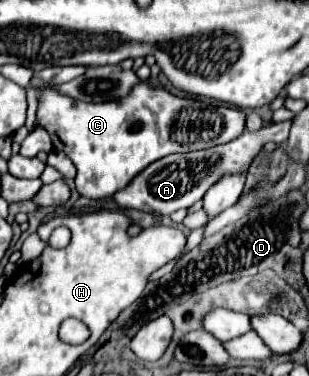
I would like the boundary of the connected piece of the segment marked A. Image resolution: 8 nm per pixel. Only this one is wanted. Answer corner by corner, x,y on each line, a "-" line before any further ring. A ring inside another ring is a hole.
291,121
283,123
271,123
267,127
261,127
259,131
245,131
241,137
211,147
203,151
191,151
191,153
173,153
167,155
155,163
151,163
145,171
141,171
125,189
117,191
113,195
113,201
119,207
129,207
129,209
139,209
151,215
171,215
179,209
187,209
199,199
203,199
205,191
217,183
217,179
225,175
243,175
249,171
253,161
257,159
259,151
263,149
265,143
281,143
289,137

